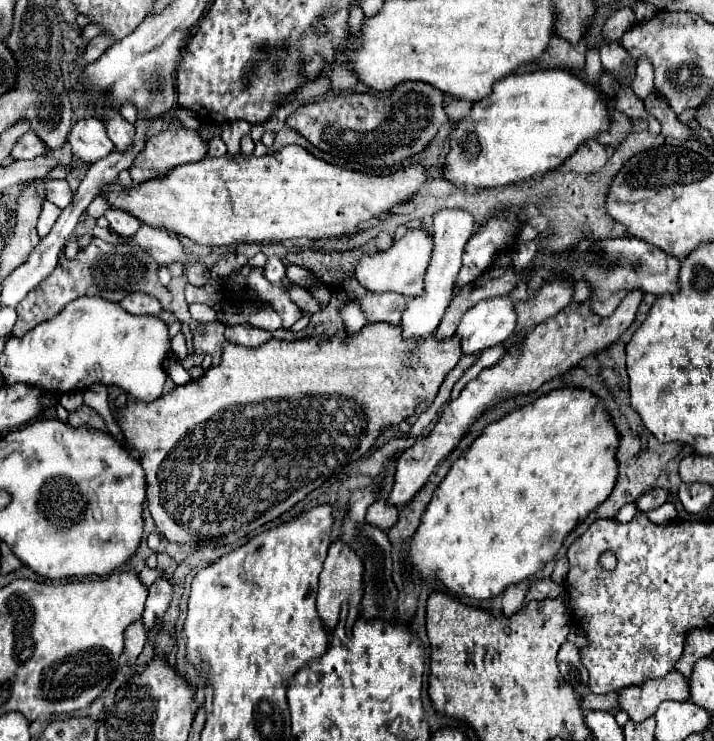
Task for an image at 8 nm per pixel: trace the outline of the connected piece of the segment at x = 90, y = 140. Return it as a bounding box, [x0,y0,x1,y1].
[68,117,114,163]

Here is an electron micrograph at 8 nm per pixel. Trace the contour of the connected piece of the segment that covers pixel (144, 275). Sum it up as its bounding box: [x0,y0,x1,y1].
[12,237,172,337]

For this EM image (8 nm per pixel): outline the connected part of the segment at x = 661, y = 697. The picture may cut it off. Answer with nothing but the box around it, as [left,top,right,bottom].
[620,671,690,721]

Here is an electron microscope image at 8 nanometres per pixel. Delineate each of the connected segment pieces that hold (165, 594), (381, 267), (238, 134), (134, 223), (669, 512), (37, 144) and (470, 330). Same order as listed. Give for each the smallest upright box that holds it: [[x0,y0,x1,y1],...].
[[142,575,172,631],[354,229,434,297],[222,121,250,155],[106,209,140,239],[646,503,676,525],[12,131,46,159],[456,297,516,355]]

